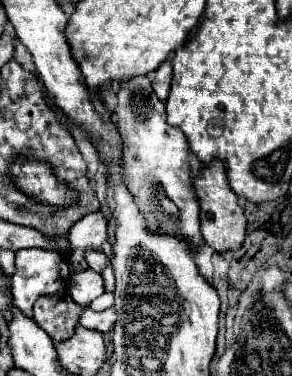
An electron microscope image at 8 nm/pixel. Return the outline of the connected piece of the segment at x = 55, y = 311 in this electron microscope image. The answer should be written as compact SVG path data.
M66 293L42 295L34 303L34 321L54 341L64 341L66 337L72 337L82 311L84 311L84 307L76 305L72 301L72 297L68 297Z

